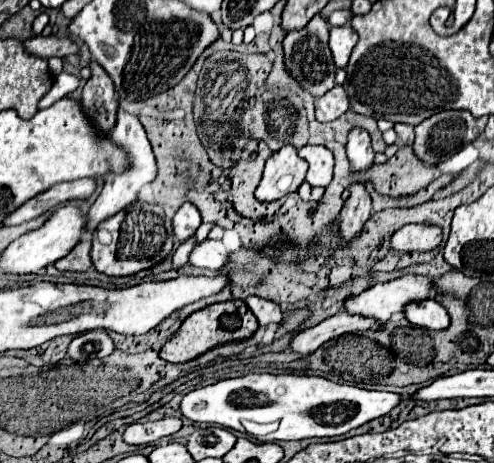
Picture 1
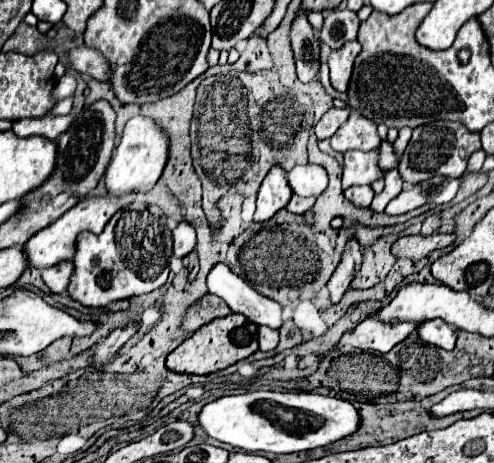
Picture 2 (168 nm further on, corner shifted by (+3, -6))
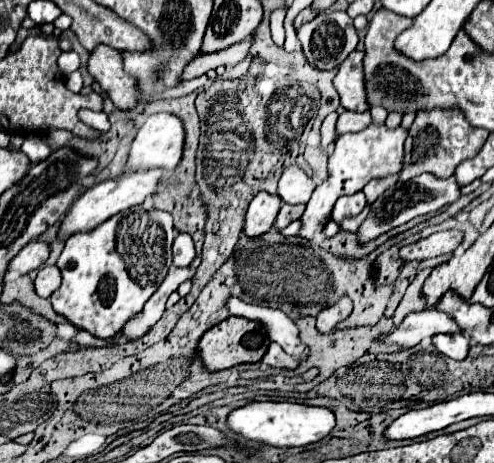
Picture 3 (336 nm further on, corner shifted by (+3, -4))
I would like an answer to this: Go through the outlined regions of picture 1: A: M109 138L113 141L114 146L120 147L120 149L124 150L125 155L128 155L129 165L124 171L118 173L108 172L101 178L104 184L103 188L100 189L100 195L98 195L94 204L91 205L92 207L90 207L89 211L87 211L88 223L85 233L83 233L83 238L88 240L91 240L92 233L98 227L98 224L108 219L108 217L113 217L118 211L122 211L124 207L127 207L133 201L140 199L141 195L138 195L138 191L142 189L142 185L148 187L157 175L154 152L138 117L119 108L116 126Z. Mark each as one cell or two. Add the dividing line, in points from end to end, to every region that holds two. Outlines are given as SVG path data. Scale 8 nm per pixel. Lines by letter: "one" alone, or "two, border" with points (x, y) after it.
A: one

